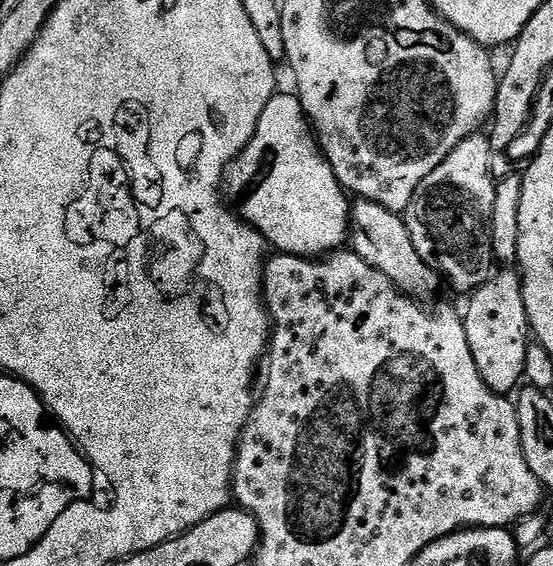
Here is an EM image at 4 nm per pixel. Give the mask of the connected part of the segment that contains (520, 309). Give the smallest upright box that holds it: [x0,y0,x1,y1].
[464,269,532,396]

